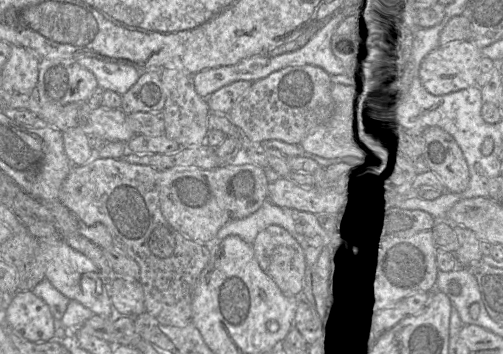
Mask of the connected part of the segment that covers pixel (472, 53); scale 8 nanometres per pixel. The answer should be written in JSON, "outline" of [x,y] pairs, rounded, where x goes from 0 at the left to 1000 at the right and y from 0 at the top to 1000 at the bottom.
{"outline":[[[905,113],[873,127],[845,164],[837,186],[837,232],[865,271],[903,263],[946,240],[960,155],[934,113]]]}

